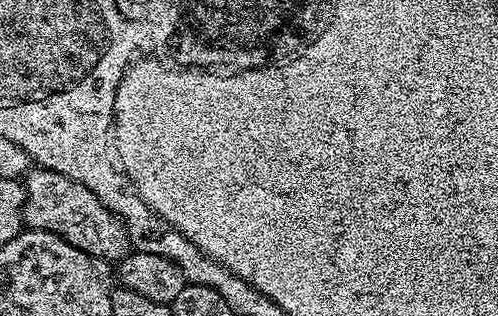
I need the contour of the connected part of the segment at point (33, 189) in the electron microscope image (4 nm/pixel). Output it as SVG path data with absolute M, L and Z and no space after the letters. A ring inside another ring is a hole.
M34 167L24 178L24 188L26 202L22 220L25 228L55 233L72 243L72 247L111 263L122 261L132 252L128 231L118 214L104 207L84 183L76 183L76 179L68 179L68 175L60 175L51 169Z

